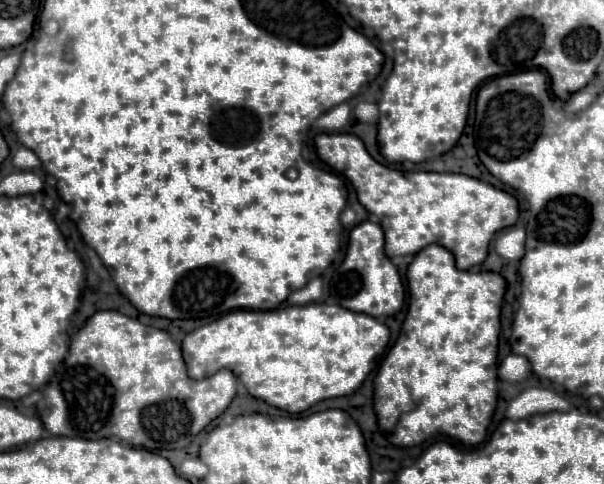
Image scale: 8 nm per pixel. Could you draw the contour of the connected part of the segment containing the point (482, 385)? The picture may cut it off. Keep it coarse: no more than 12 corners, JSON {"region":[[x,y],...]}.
{"region":[[429,244],[375,376],[395,446],[482,444],[507,282]]}

